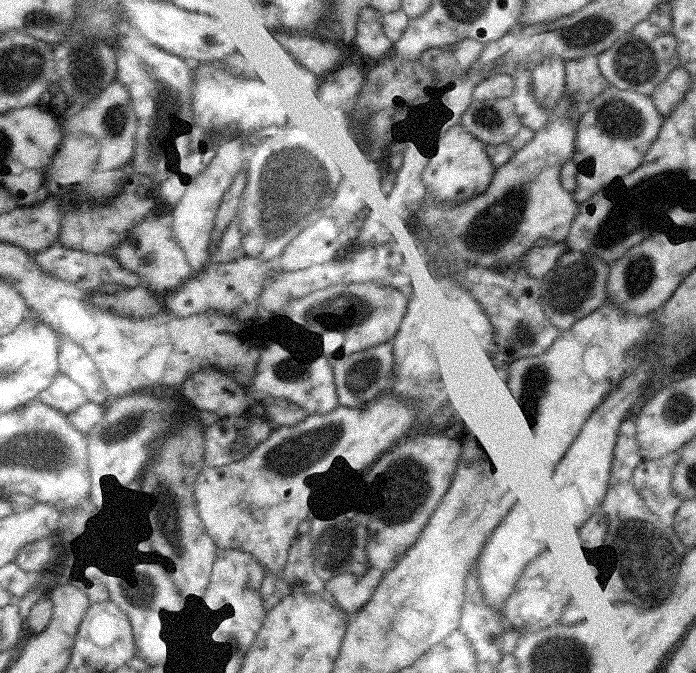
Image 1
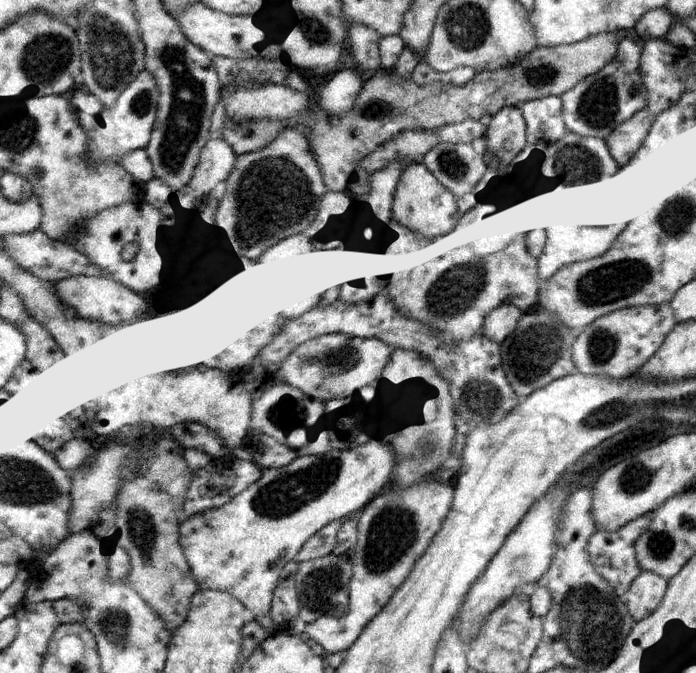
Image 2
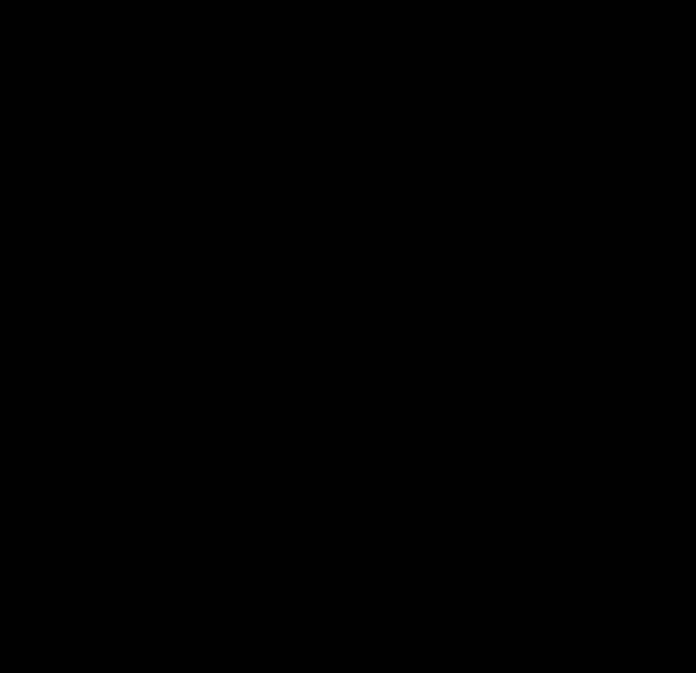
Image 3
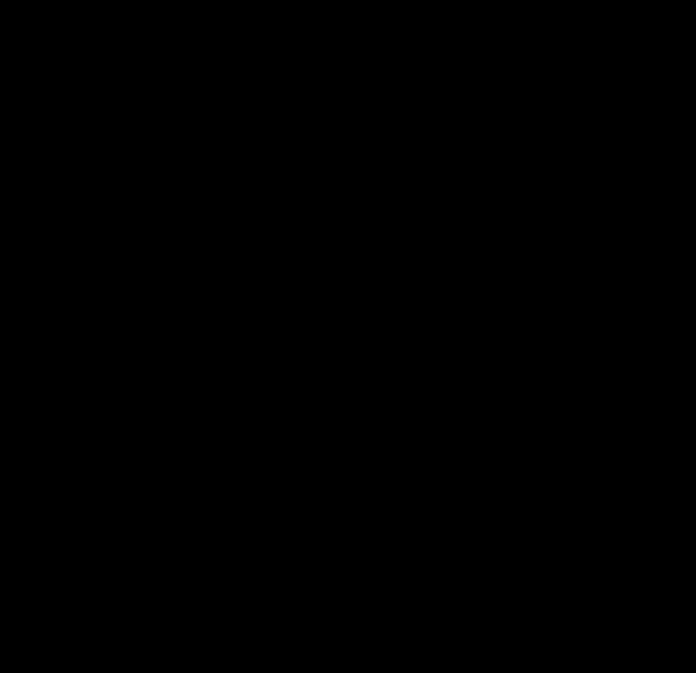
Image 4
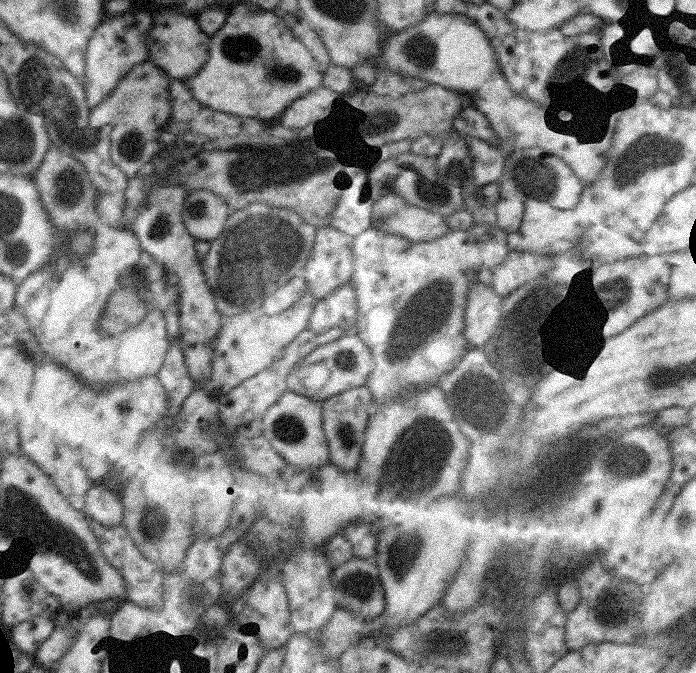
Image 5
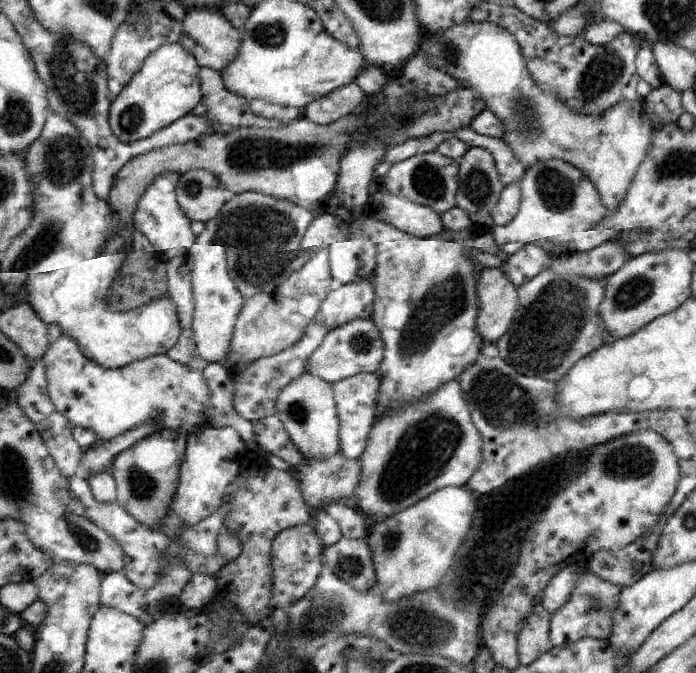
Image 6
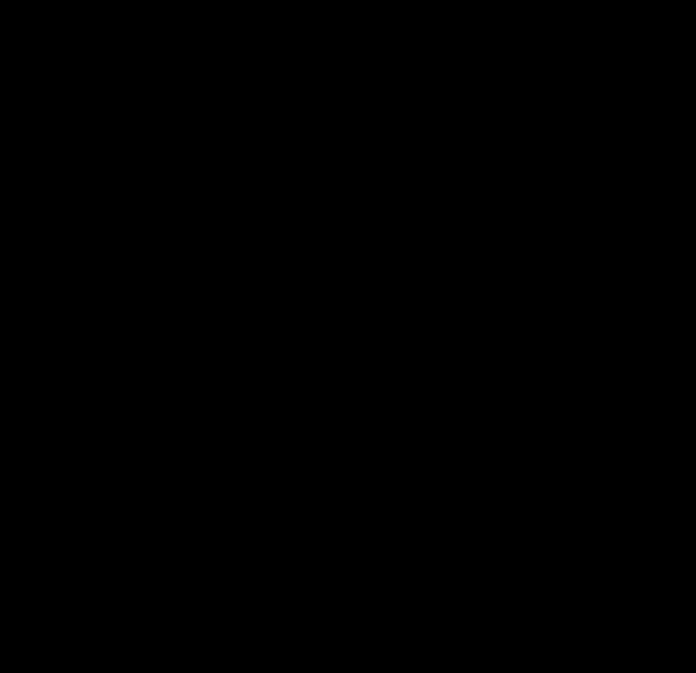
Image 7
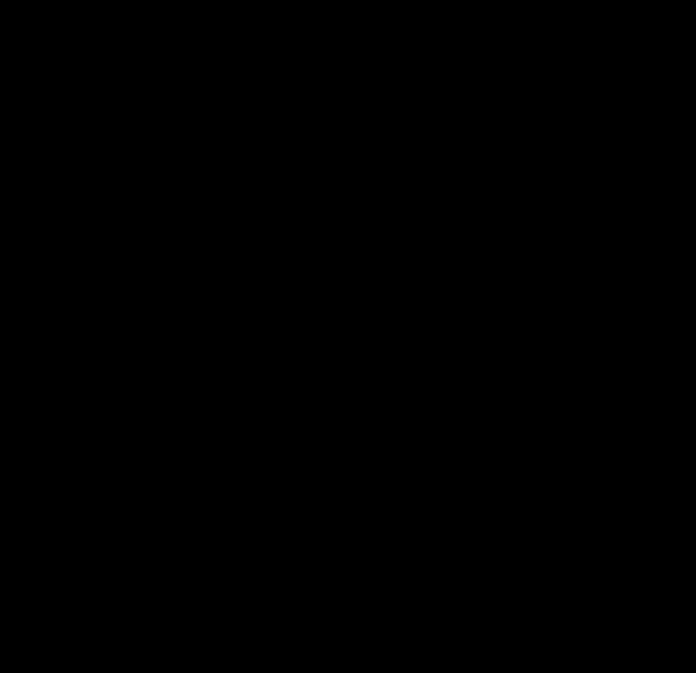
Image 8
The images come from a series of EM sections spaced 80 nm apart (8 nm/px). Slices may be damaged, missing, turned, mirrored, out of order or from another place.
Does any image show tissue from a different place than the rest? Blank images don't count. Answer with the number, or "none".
none

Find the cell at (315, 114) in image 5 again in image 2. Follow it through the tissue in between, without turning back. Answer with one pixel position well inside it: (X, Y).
(341, 90)

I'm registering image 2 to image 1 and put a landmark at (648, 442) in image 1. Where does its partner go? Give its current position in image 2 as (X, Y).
(605, 507)

